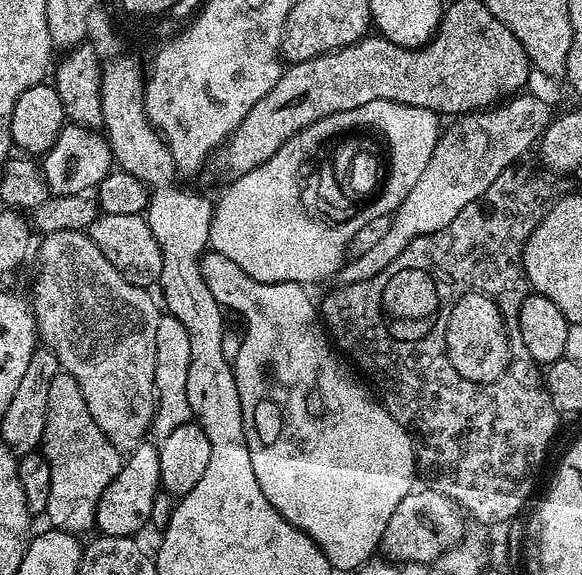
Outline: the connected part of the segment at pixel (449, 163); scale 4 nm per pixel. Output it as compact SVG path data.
M515 95L501 106L493 110L479 110L473 114L463 115L455 119L450 129L443 131L438 137L436 150L432 150L432 158L428 162L424 174L420 174L416 186L408 190L408 198L392 213L388 226L388 234L368 250L368 254L353 257L340 273L342 284L364 282L384 266L388 266L408 247L417 236L432 234L436 230L444 230L468 202L476 202L496 178L517 165L518 160L526 152L526 147L539 139L552 121L550 108L538 96Z

